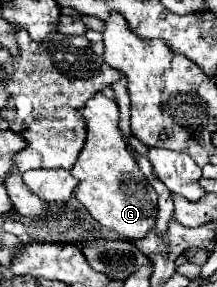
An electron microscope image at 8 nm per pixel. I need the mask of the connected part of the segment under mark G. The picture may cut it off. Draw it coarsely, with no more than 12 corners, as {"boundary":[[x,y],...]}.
{"boundary":[[115,99],[85,105],[71,169],[91,217],[123,239],[155,227],[157,193],[125,147]]}

